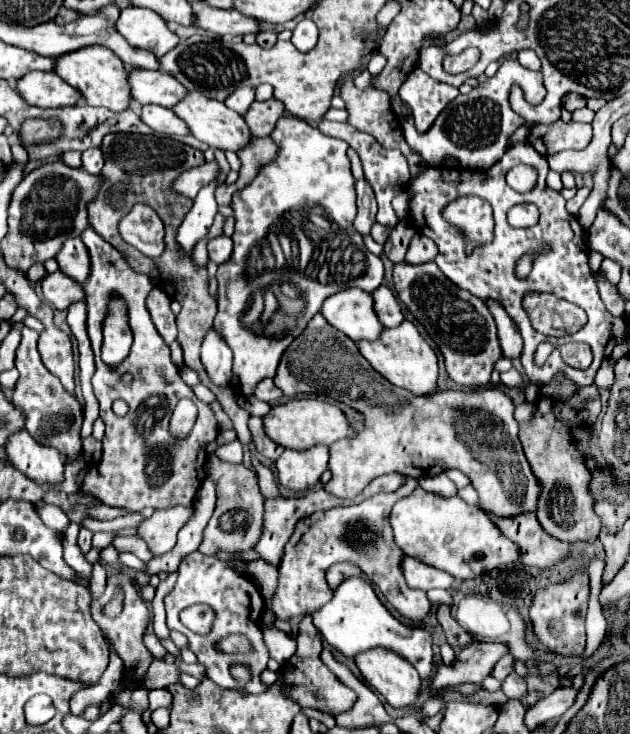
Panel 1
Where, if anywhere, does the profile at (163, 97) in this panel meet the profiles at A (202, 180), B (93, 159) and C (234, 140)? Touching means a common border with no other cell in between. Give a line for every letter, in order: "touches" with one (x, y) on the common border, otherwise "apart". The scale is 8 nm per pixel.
A: apart
B: apart
C: touches (181, 99)

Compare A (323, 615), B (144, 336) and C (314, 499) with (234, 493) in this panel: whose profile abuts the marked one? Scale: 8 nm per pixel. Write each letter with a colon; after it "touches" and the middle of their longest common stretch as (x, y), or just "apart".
A: apart
B: touches (204, 466)
C: touches (261, 525)

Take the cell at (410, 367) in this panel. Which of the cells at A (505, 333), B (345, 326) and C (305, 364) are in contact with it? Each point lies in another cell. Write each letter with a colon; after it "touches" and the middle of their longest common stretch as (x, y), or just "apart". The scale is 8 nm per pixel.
A: apart
B: touches (372, 340)
C: touches (386, 378)

